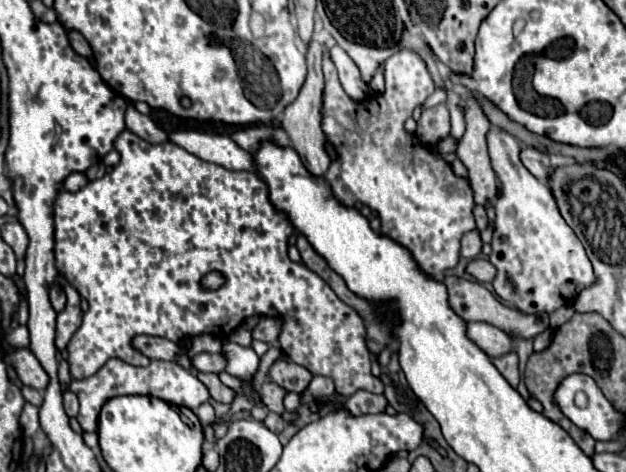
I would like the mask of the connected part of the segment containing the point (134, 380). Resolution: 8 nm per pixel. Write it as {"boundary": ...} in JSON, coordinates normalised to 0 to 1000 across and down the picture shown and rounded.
{"boundary":[[[176,758],[153,792],[134,805],[115,805],[112,826],[128,843],[128,873],[121,890],[128,894],[134,915],[157,915],[157,881],[163,860],[185,839],[201,839],[201,835],[233,835],[233,839],[249,839],[268,856],[281,860],[297,860],[304,869],[316,869],[316,860],[335,852],[332,822],[300,784],[294,784],[281,767],[256,767],[256,763],[240,763],[236,775],[211,775],[201,771],[192,758]]]}

